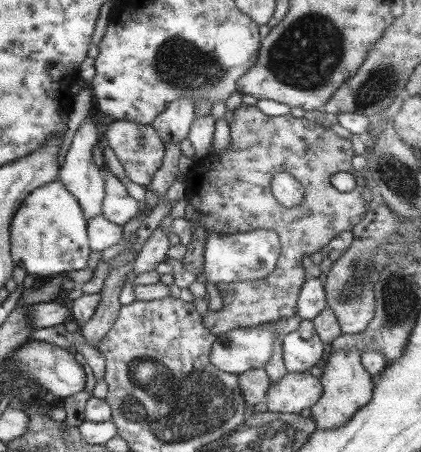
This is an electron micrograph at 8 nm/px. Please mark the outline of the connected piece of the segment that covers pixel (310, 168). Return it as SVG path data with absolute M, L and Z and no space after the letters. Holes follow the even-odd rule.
M241 104L236 110L233 111L234 120L230 124L231 128L231 140L230 140L230 146L225 150L224 154L217 154L218 160L204 160L200 159L198 160L198 166L196 166L196 172L198 174L202 174L202 176L206 176L204 180L208 180L208 184L204 184L204 186L200 186L200 192L196 194L198 196L198 202L194 202L192 200L192 204L195 207L196 212L200 213L200 219L198 219L197 223L192 223L192 232L193 237L191 239L191 242L189 243L187 247L187 251L185 254L185 257L182 261L184 264L184 267L187 268L189 271L193 272L197 276L200 275L203 272L203 250L205 245L205 238L207 237L207 234L209 232L217 232L221 235L231 235L235 232L248 232L248 231L255 231L258 229L264 229L267 231L274 231L278 233L280 242L281 242L281 253L278 257L278 262L275 268L275 271L270 274L270 276L267 276L266 278L261 278L260 280L249 280L248 282L238 282L238 284L232 284L232 286L217 286L218 290L226 292L226 297L223 298L223 306L219 311L211 311L208 310L208 312L203 316L203 325L210 331L210 333L218 336L220 334L223 334L224 332L229 332L232 329L235 328L242 328L242 327L255 327L258 325L264 325L264 324L270 324L274 323L277 320L280 320L280 318L290 318L290 316L294 316L295 313L297 313L297 300L299 299L299 292L302 288L302 285L304 284L304 281L306 278L308 278L308 273L306 273L306 270L304 267L302 267L302 258L306 256L306 254L310 254L311 256L314 256L314 254L320 252L324 246L328 246L328 243L332 238L336 238L340 234L340 232L346 232L346 230L352 230L356 224L358 224L367 213L366 208L366 201L364 201L363 195L366 195L366 189L365 185L367 184L366 179L358 180L358 186L354 190L351 190L350 192L338 192L331 183L331 176L333 174L336 174L336 172L349 172L350 174L356 174L358 176L358 172L356 172L356 169L352 167L352 158L356 155L355 152L352 150L352 143L351 140L348 140L346 138L340 138L338 137L330 127L322 127L321 124L317 124L312 121L308 121L305 117L297 118L293 117L291 114L285 114L284 116L266 116L263 112L260 112L258 110L258 107L256 105L248 105L248 104ZM276 172L290 172L296 180L300 180L300 182L303 184L303 187L305 188L306 194L305 199L303 202L301 202L298 206L295 206L294 208L286 208L285 206L282 206L274 196L272 196L272 192L270 192L270 180L272 180L272 177Z

